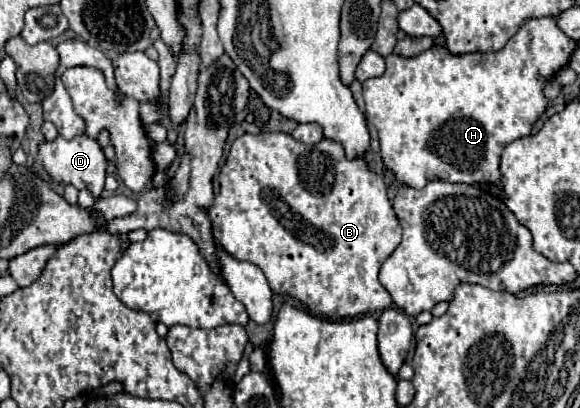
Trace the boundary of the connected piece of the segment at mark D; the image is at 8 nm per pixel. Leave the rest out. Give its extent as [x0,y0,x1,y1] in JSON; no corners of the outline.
[37,136,107,200]

